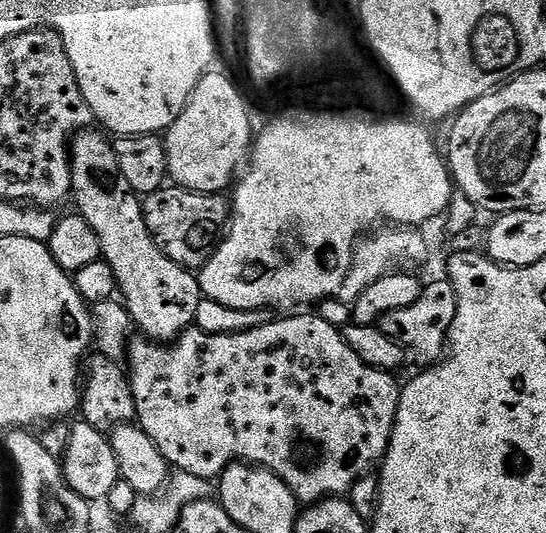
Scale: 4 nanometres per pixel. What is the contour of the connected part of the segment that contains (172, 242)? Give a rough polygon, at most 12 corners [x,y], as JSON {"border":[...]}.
{"border":[[163,187],[144,198],[151,239],[200,271],[229,224],[219,193]]}

